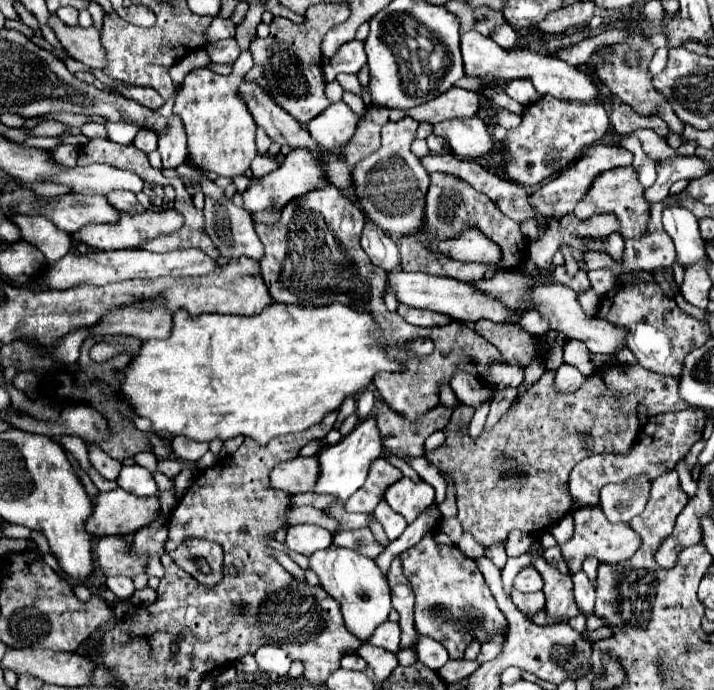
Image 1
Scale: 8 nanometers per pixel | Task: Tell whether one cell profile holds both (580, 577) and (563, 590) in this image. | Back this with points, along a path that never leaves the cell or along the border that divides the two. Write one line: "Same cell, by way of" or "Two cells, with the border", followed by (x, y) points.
Two cells, with the border (572, 575), (572, 581), (574, 584), (574, 597), (577, 606), (581, 609), (582, 613)

